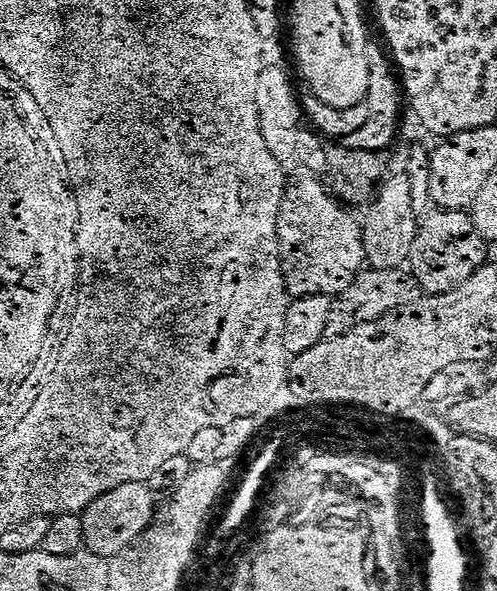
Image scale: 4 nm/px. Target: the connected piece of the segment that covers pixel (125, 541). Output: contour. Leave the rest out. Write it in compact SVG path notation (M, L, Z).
M147 482L122 484L122 488L114 488L114 492L106 492L106 496L98 496L94 504L90 504L82 512L84 519L84 546L87 553L97 554L105 560L118 556L118 552L126 552L146 532L146 528L156 516L158 503L150 492Z

